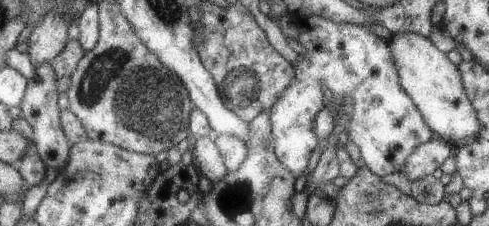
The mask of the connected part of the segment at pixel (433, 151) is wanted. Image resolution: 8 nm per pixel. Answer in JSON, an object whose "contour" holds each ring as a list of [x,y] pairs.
{"contour":[[[435,136],[421,146],[417,146],[409,154],[409,158],[403,162],[400,172],[405,174],[411,183],[417,178],[431,175],[436,168],[441,166],[445,158],[453,158],[454,153],[454,146],[450,142]]]}

